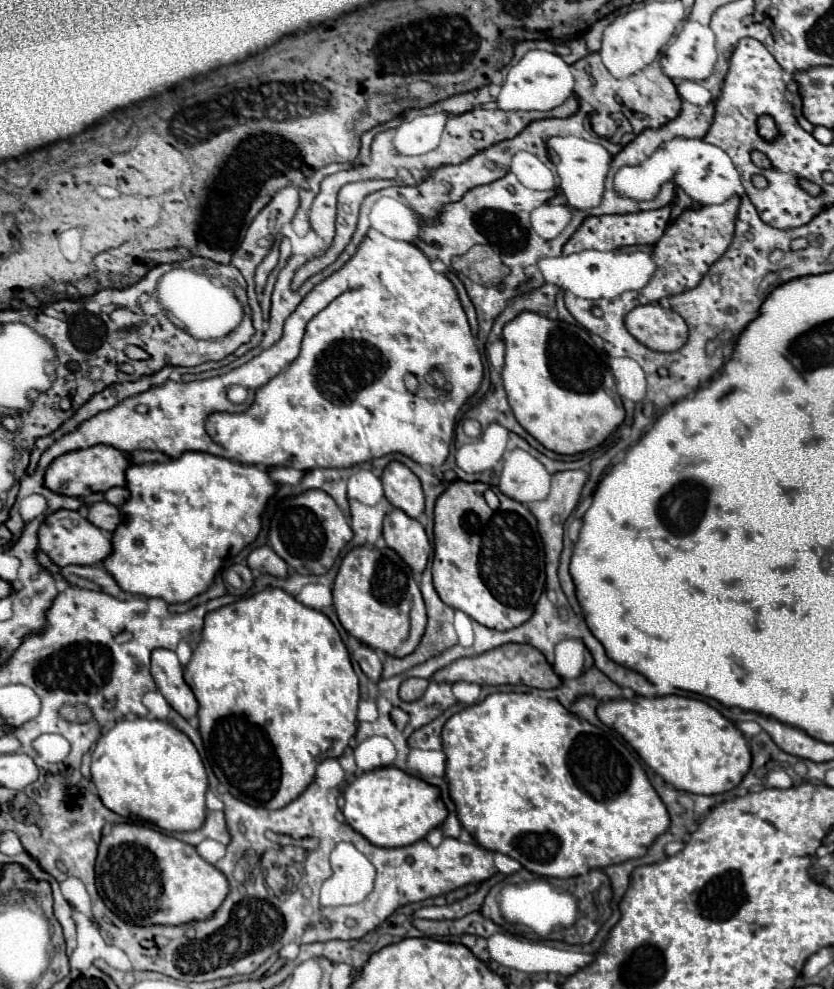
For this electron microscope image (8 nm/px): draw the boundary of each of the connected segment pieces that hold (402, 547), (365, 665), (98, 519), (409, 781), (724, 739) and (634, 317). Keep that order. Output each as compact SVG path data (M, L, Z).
M393 509L385 517L383 537L387 547L393 549L415 573L423 573L429 557L427 549L431 549L431 545L417 519L407 517L401 509Z
M359 645L359 649L353 653L353 659L359 663L359 667L363 669L363 673L371 679L371 681L379 681L381 679L381 659L379 655L365 645Z
M107 501L93 503L89 507L89 521L107 533L113 533L113 529L117 529L117 525L121 523L121 511Z
M381 767L359 775L343 793L347 823L377 847L403 847L423 839L447 817L441 791L397 767Z
M635 695L633 699L613 699L605 701L597 707L597 717L613 727L617 733L625 737L625 741L643 757L643 761L661 775L667 783L675 789L697 793L697 795L715 795L735 789L751 765L751 751L747 745L745 735L737 729L735 723L725 719L715 707L705 701L681 697L681 695L665 695L665 697L641 697Z
M639 305L625 317L627 331L645 347L661 353L677 351L687 341L687 323L673 309Z

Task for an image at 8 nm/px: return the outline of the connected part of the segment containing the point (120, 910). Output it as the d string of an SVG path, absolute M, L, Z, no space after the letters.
M117 823L109 835L103 835L95 875L103 903L129 925L185 925L189 921L207 921L229 893L227 877L199 857L193 845L140 823Z

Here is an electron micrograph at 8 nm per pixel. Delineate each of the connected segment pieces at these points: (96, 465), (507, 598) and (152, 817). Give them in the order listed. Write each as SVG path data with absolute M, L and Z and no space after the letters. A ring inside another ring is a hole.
M95 445L89 449L79 449L65 453L57 457L47 473L45 473L45 487L49 487L55 493L71 495L71 497L85 497L89 493L105 493L113 487L125 487L125 469L129 469L131 459L121 453L119 449L113 449L111 445Z
M453 481L445 493L435 501L435 557L433 557L433 585L441 593L445 605L467 613L477 623L509 631L525 623L533 613L535 605L545 589L545 563L543 563L543 543L537 533L537 521L533 513L509 497L505 497L497 487L487 483L465 483ZM491 489L501 501L497 511L489 509L483 499L483 493Z
M129 717L101 735L91 753L97 795L117 815L137 817L165 831L197 831L205 823L207 773L191 739L167 721Z

